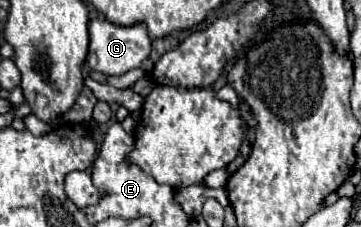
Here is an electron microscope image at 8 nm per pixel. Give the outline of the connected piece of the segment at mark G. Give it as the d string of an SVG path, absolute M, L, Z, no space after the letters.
M95 18L89 22L87 68L103 72L105 76L121 76L133 68L139 68L143 60L149 58L149 54L151 54L151 38L143 22L137 22L133 26L117 26L101 18Z

